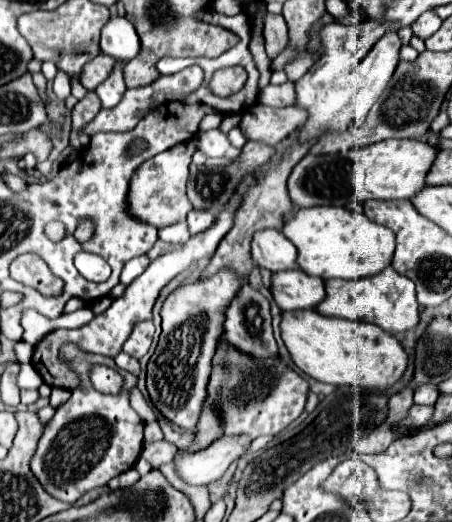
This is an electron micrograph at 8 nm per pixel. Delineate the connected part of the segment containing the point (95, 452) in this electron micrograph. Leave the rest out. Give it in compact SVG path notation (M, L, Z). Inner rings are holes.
M66 344L62 348L62 356L74 366L82 382L78 388L72 390L70 400L56 408L56 414L46 424L46 430L38 442L36 454L30 460L30 468L50 496L54 496L56 500L74 504L88 490L106 486L114 476L134 466L142 450L144 420L132 410L128 402L128 392L132 386L136 386L136 378L130 372L118 370L112 358L102 360L102 356L84 354L72 344ZM96 364L118 370L120 376L124 378L122 388L126 392L118 392L118 394L98 392L90 382L90 370Z

